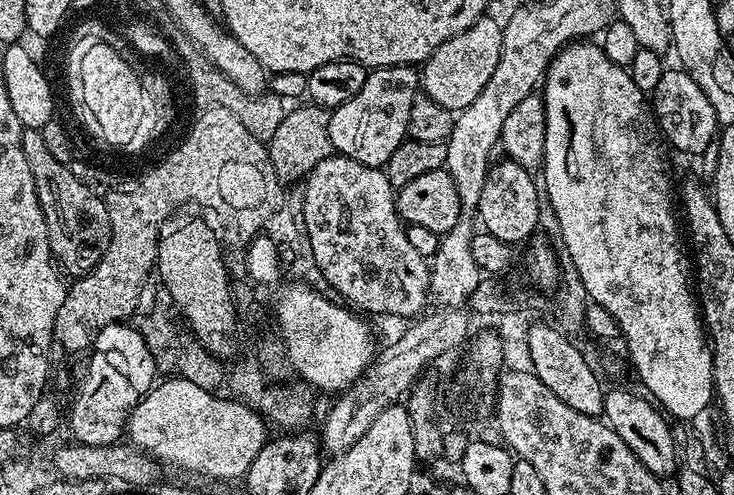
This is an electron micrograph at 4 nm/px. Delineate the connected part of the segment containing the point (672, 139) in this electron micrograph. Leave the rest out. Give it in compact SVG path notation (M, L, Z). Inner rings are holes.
M669 67L662 74L650 93L650 108L663 139L669 145L672 143L680 152L704 152L711 144L713 147L718 136L716 111L696 79L687 70L676 68Z

